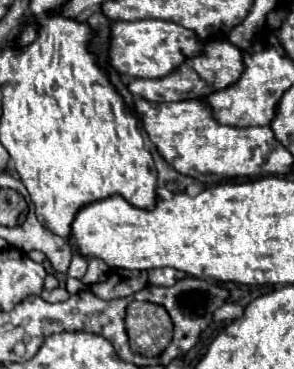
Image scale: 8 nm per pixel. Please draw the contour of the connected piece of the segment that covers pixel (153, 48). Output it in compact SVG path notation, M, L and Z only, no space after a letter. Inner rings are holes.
M116 21L110 27L110 47L108 61L120 73L128 77L164 77L174 67L178 67L186 57L194 57L202 51L202 45L192 31L172 23L172 21Z

